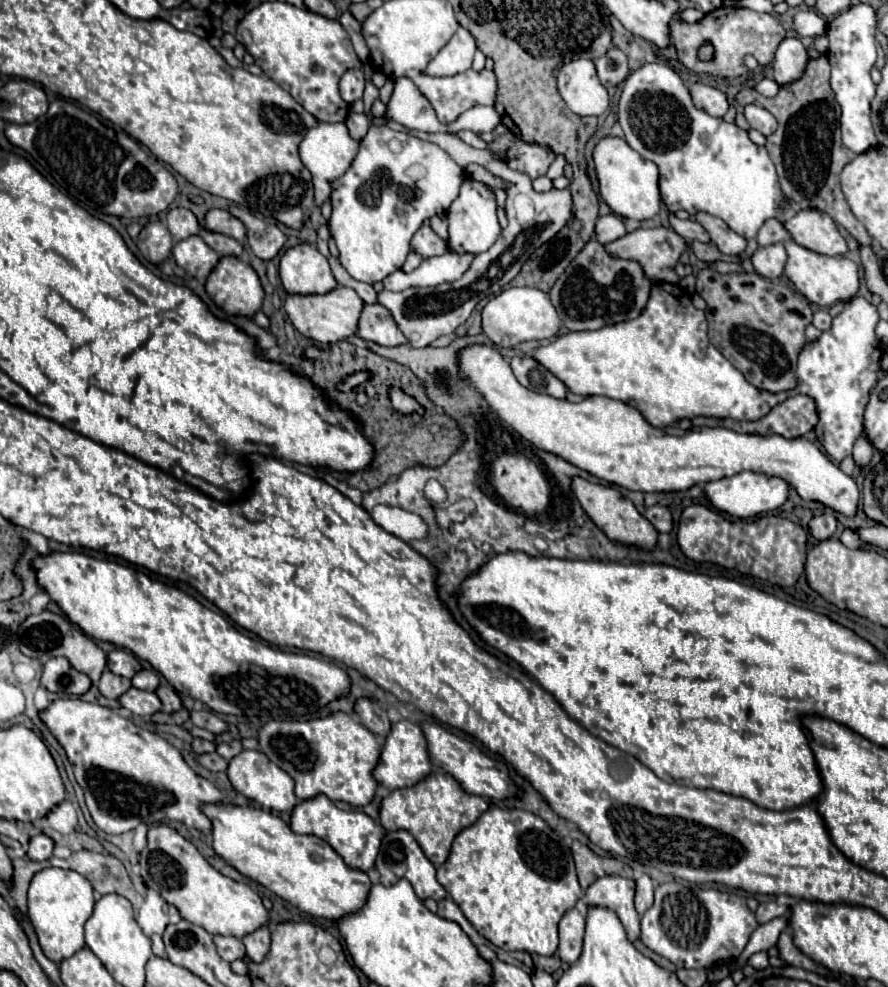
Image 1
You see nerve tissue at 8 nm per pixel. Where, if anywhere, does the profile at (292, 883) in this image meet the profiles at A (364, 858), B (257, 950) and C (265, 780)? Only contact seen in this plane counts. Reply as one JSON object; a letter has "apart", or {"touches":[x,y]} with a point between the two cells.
{"A":{"touches":[330,847]},"B":"apart","C":{"touches":[268,810]}}

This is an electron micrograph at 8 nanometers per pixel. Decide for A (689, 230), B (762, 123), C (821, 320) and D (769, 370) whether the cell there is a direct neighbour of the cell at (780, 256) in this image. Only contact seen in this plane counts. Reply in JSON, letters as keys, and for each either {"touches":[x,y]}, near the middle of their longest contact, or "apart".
{"A":"apart","B":"apart","C":"apart","D":{"touches":[766,277]}}

